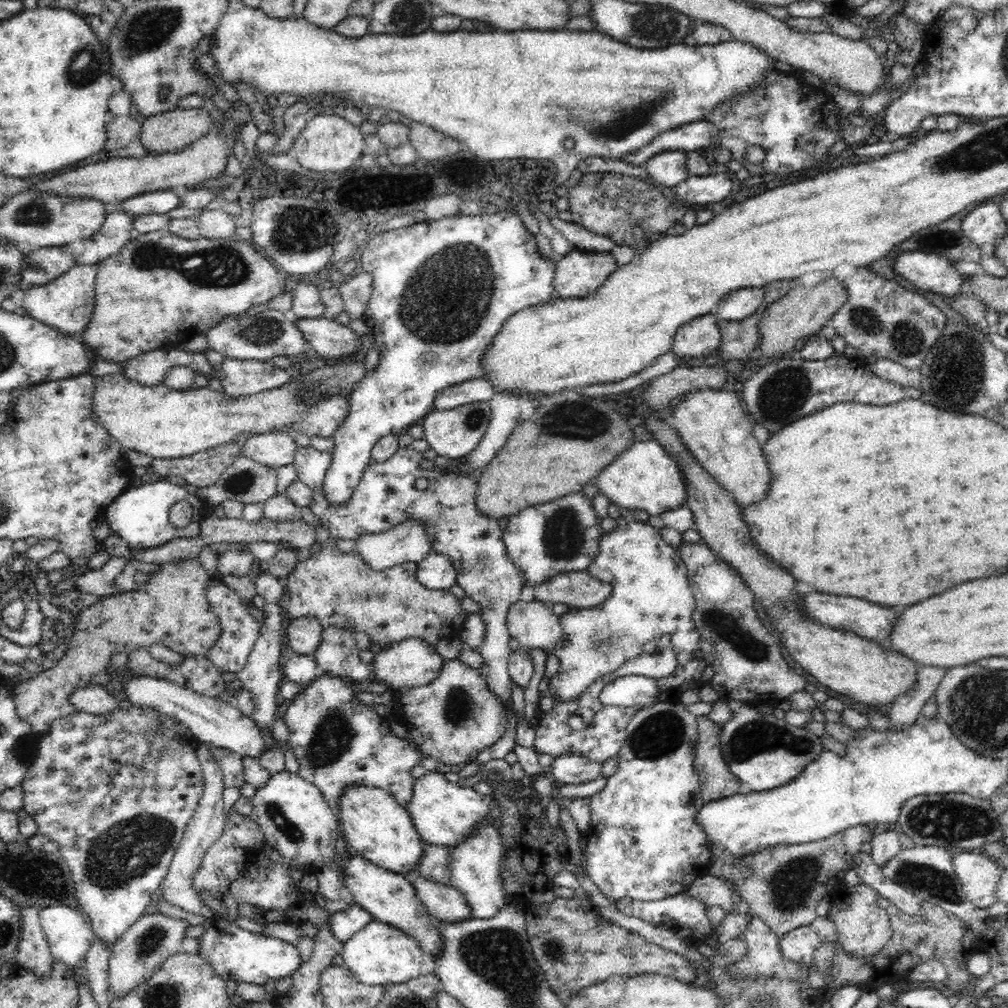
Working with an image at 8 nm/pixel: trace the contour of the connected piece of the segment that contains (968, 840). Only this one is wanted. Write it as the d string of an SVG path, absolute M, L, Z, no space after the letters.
M964 793L921 794L908 798L899 809L897 818L902 832L914 839L916 846L939 846L950 852L980 851L992 842L1001 842L1003 832L998 813L990 799Z

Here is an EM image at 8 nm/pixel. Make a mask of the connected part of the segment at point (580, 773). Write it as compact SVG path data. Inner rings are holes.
M564 753L551 764L550 776L565 784L584 784L596 780L601 773L601 764L592 762L582 754Z

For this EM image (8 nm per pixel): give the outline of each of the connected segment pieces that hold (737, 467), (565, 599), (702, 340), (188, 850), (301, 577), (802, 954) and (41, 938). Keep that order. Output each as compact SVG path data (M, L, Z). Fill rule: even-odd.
M700 390L674 406L674 420L670 422L690 454L741 506L766 498L771 480L761 444L752 433L754 421L746 414L738 394L730 390Z
M586 571L555 574L542 586L534 586L534 599L548 605L562 603L569 608L594 608L612 594L612 585L600 582Z
M713 313L695 318L678 328L671 351L680 358L696 358L716 354L722 333Z
M199 742L198 745L197 757L199 758L200 764L202 765L202 772L204 773L204 792L198 802L198 808L194 816L190 818L190 822L188 822L188 826L186 826L184 830L184 836L182 836L182 840L180 844L178 844L167 876L161 883L163 894L161 900L172 904L172 906L178 906L178 908L182 908L182 910L186 910L186 912L203 915L209 919L228 919L227 911L222 914L214 914L212 909L202 901L192 886L193 877L197 874L200 864L202 864L202 860L204 860L206 850L208 850L224 832L227 813L224 811L224 801L222 801L222 792L226 790L226 785L224 785L222 771L220 771L220 767L218 767L216 757L212 757L212 748L214 748L214 746L210 743L201 742Z
M324 545L321 550L312 553L290 571L286 577L284 596L280 607L289 617L300 618L314 616L323 628L336 626L352 632L364 632L371 644L380 647L398 644L408 638L418 638L427 644L436 646L441 640L459 637L469 613L462 609L462 600L456 598L450 590L429 590L418 582L416 562L402 562L386 568L374 570L364 562L356 552L341 553L336 545Z
M811 925L801 926L779 937L779 947L788 960L808 964L812 963L814 951L821 940Z
M23 906L19 911L22 922L16 963L43 979L50 974L54 959L41 927L39 910Z

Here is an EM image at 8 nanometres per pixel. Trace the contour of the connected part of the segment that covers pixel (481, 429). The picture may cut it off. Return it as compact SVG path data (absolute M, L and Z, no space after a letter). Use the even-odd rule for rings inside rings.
M489 402L467 403L452 410L430 410L420 421L424 427L423 438L438 456L459 460L478 446L488 428L490 416L492 416L492 407Z

